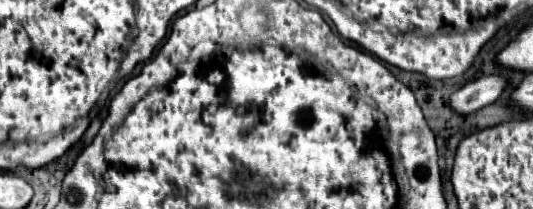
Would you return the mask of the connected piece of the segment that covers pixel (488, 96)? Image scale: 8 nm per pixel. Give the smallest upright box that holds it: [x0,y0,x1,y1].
[450,74,508,114]

